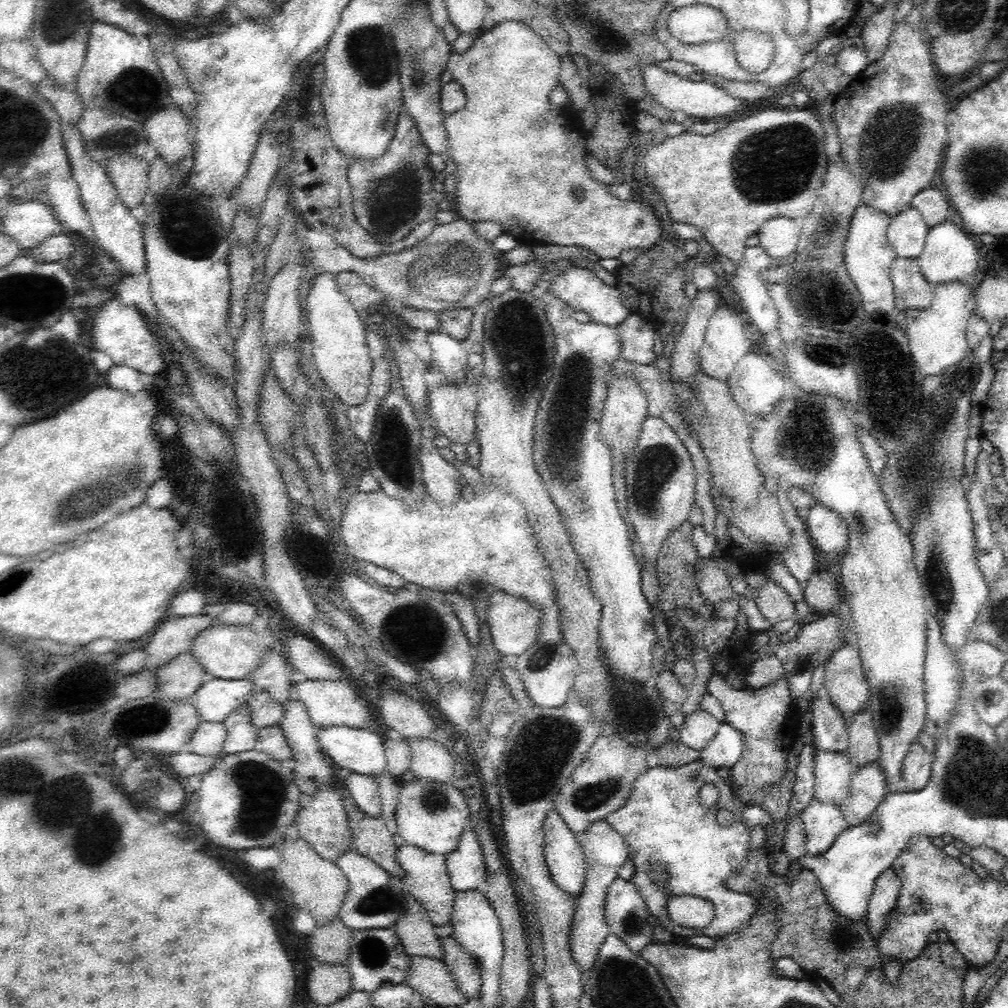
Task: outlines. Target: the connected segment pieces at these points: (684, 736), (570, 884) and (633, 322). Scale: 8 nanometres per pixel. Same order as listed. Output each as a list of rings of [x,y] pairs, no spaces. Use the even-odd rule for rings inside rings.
[[[696,710],[686,718],[684,726],[680,728],[680,742],[688,748],[702,750],[708,746],[708,742],[712,742],[720,726],[722,722],[718,722],[710,712]]]
[[[554,808],[544,820],[544,840],[546,840],[546,864],[560,890],[572,894],[574,898],[582,892],[586,884],[588,862],[584,858],[576,834],[564,824],[562,814]]]
[[[632,314],[618,324],[618,332],[622,344],[622,358],[644,366],[656,364],[658,358],[654,356],[654,336],[658,334],[658,328],[654,324],[650,324],[642,316]]]

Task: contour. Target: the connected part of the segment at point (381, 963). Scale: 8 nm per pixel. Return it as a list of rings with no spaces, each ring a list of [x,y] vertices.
[[[396,928],[388,930],[358,930],[352,936],[350,948],[350,974],[352,974],[352,988],[366,990],[374,994],[382,986],[402,986],[408,984],[410,976],[410,960],[412,956],[406,954]]]

